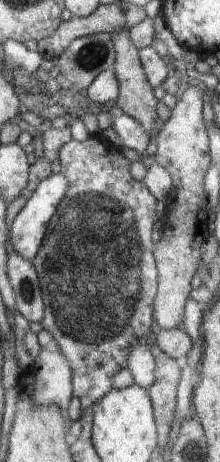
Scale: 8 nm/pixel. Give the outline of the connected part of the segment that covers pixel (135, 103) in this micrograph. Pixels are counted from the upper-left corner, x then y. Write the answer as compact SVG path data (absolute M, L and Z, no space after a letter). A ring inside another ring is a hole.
M124 28L114 32L111 36L115 47L115 66L113 67L113 71L119 81L119 94L116 105L118 104L120 106L124 114L128 114L134 120L139 121L141 126L146 131L149 131L150 134L152 129L154 129L154 123L156 123L156 105L158 105L158 101L156 101L156 97L152 93L152 85L149 83L148 76L145 74L144 64L141 62L140 50L131 39L130 32Z

